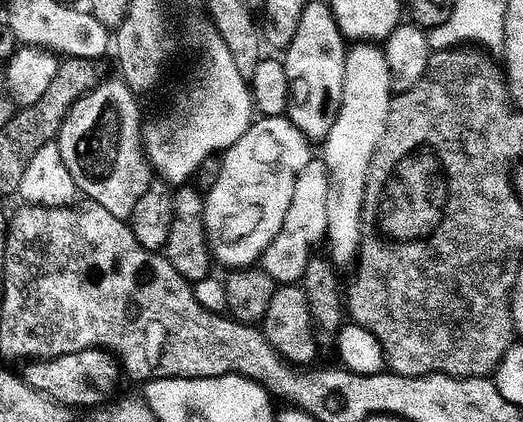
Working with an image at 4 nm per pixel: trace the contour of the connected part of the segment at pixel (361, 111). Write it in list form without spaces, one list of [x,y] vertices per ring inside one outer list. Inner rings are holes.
[[[356,43],[347,52],[345,98],[342,99],[341,113],[338,115],[337,122],[328,139],[322,145],[325,153],[323,156],[326,158],[326,168],[332,179],[332,199],[328,208],[328,241],[330,245],[332,243],[330,257],[340,267],[343,265],[355,266],[361,256],[366,236],[364,201],[369,200],[368,179],[372,175],[372,164],[376,158],[376,152],[388,130],[390,111],[394,108],[394,86],[383,48],[376,43]]]

